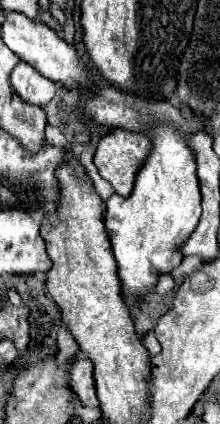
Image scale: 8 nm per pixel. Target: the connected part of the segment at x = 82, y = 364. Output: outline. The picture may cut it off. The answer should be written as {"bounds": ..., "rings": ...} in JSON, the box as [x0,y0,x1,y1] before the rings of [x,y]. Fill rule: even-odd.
{"bounds":[72,356,98,406],"rings":[[[76,356],[72,362],[72,390],[78,394],[84,406],[98,406],[94,364],[86,356]]]}

